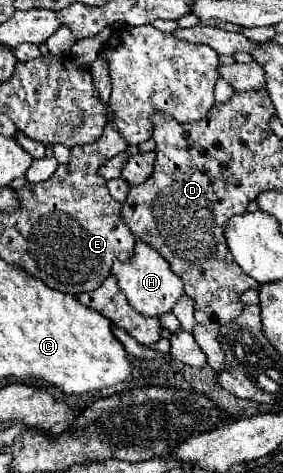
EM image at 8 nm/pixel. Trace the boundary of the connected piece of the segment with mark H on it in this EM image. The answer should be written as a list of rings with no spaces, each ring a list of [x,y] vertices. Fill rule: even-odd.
[[[136,238],[134,254],[126,262],[120,262],[120,260],[114,262],[112,274],[118,278],[118,286],[124,290],[130,306],[144,316],[160,316],[170,312],[174,302],[184,294],[184,288],[182,288],[184,284],[172,272],[170,264],[150,244],[146,244],[140,238]]]

